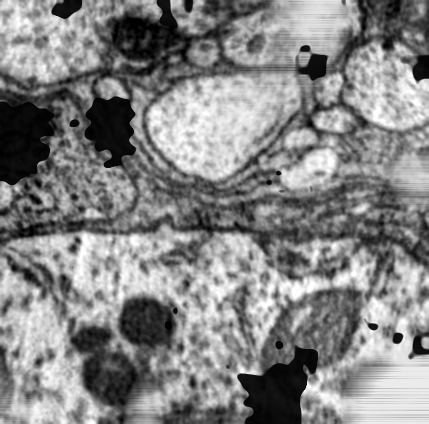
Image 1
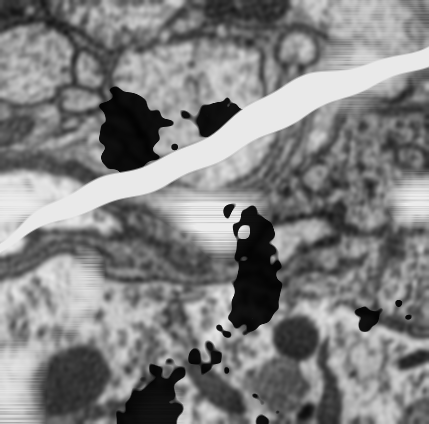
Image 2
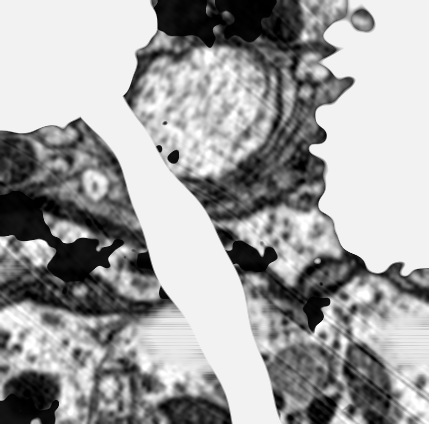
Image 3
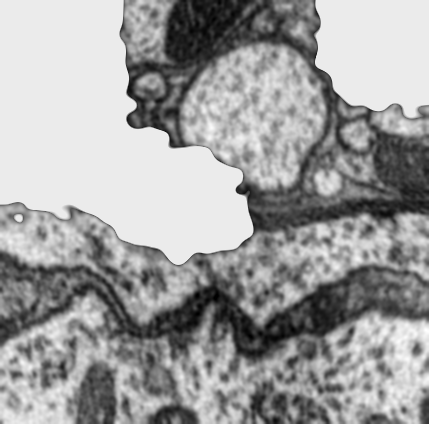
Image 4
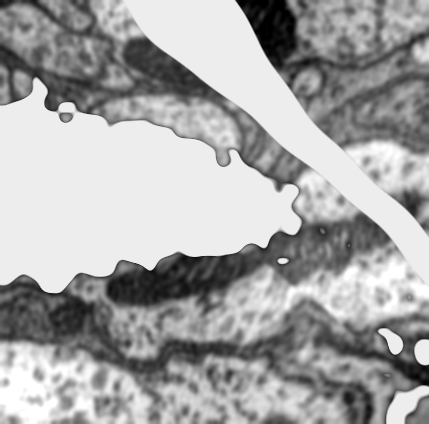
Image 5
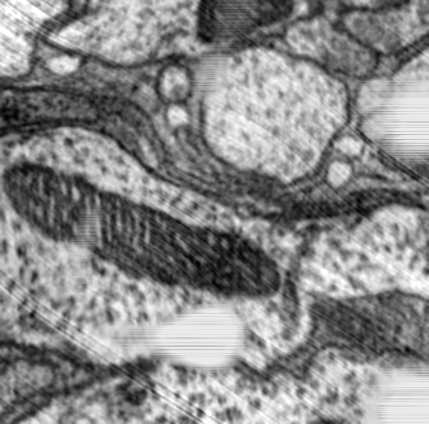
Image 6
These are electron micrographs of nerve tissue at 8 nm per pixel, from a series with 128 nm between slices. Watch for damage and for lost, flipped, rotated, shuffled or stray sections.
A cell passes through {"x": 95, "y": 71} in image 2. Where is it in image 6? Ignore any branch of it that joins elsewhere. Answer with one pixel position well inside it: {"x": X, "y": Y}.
{"x": 375, "y": 90}

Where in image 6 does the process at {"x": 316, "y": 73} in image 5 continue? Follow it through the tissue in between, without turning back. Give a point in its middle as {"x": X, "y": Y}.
{"x": 174, "y": 84}

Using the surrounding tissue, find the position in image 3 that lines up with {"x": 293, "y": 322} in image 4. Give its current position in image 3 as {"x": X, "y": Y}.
{"x": 105, "y": 321}

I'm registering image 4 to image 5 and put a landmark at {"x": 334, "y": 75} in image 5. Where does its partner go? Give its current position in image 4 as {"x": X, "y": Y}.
{"x": 134, "y": 79}

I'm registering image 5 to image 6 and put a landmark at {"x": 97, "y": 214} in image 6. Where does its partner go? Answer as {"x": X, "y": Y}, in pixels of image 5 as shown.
{"x": 333, "y": 238}

